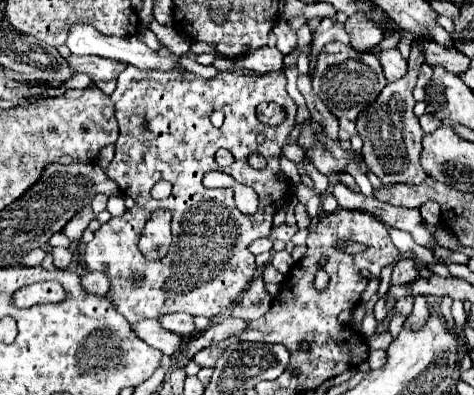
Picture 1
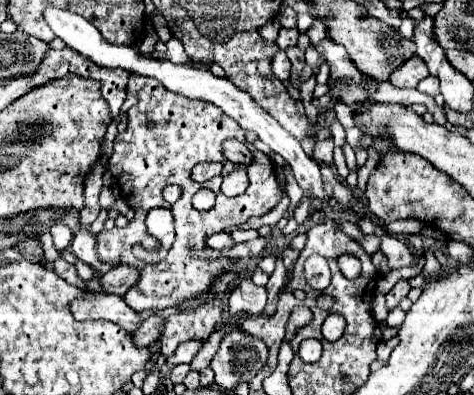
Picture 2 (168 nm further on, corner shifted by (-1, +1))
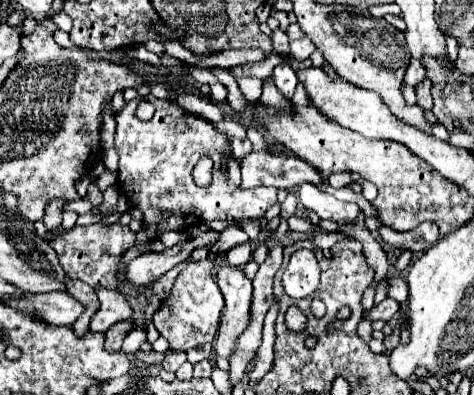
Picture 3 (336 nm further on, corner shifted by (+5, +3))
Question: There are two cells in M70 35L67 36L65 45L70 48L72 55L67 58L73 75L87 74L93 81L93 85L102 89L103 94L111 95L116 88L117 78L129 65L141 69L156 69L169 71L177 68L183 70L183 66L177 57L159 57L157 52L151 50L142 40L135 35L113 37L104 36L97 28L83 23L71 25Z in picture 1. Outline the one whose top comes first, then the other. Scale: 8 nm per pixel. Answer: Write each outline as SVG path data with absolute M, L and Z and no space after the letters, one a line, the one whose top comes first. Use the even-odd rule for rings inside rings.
M83 23L71 25L70 35L67 36L65 45L70 48L72 55L97 55L104 56L106 59L112 59L117 63L128 63L128 65L141 69L156 69L158 71L169 71L177 68L183 70L183 66L177 57L159 57L157 52L151 50L142 40L135 35L113 37L104 36L98 32L97 28Z
M70 55L67 63L70 64L73 75L87 74L92 79L93 85L101 88L106 95L114 92L118 76L129 66L128 63L117 63L97 55Z

